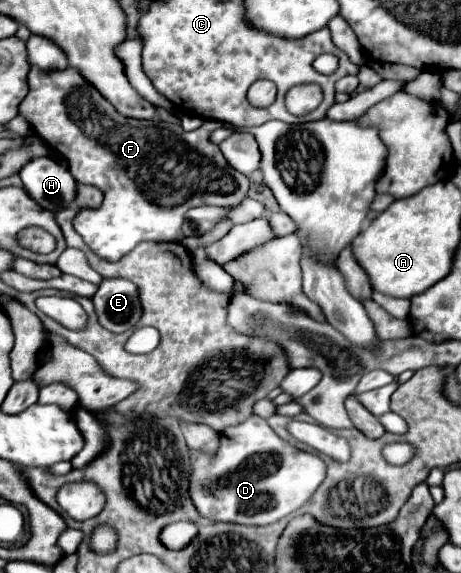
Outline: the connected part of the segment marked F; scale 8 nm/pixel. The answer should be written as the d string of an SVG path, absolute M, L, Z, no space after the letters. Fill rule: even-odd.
M31 67L29 71L29 95L19 105L19 113L29 121L35 133L51 143L57 153L69 161L69 171L79 183L91 183L99 187L105 195L101 207L81 209L73 227L81 235L85 244L103 259L117 261L127 255L135 245L143 241L183 241L183 221L191 207L199 205L237 205L247 197L249 179L247 175L235 171L223 157L219 145L209 141L209 133L221 127L219 121L207 119L199 129L187 133L181 125L167 123L161 119L131 119L121 115L107 99L79 73L75 67L63 71L43 71ZM179 175L191 175L193 195L179 205Z

